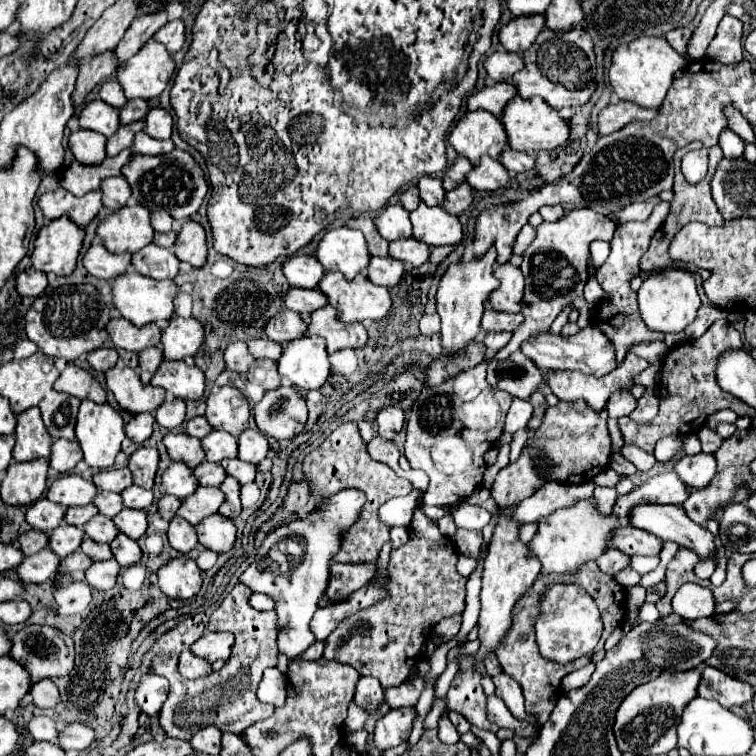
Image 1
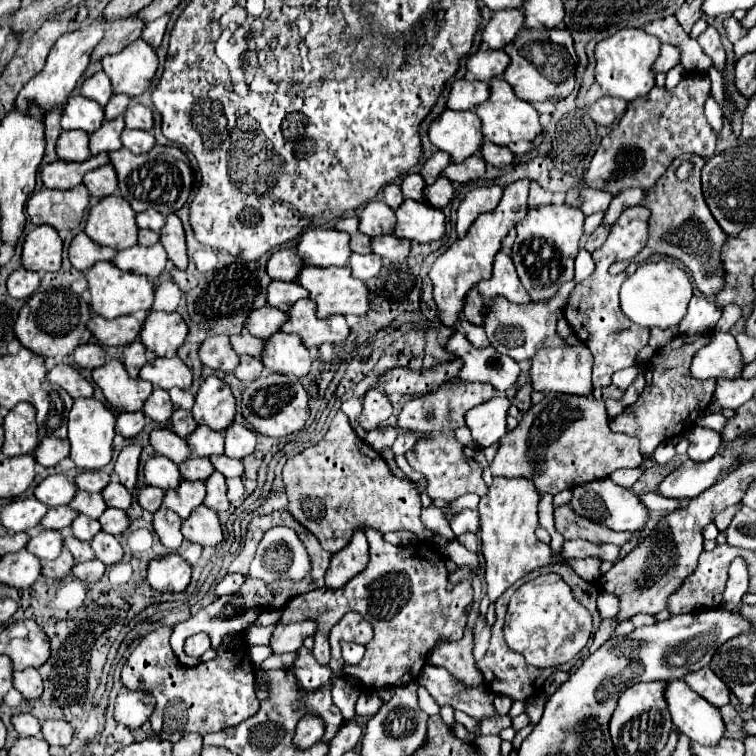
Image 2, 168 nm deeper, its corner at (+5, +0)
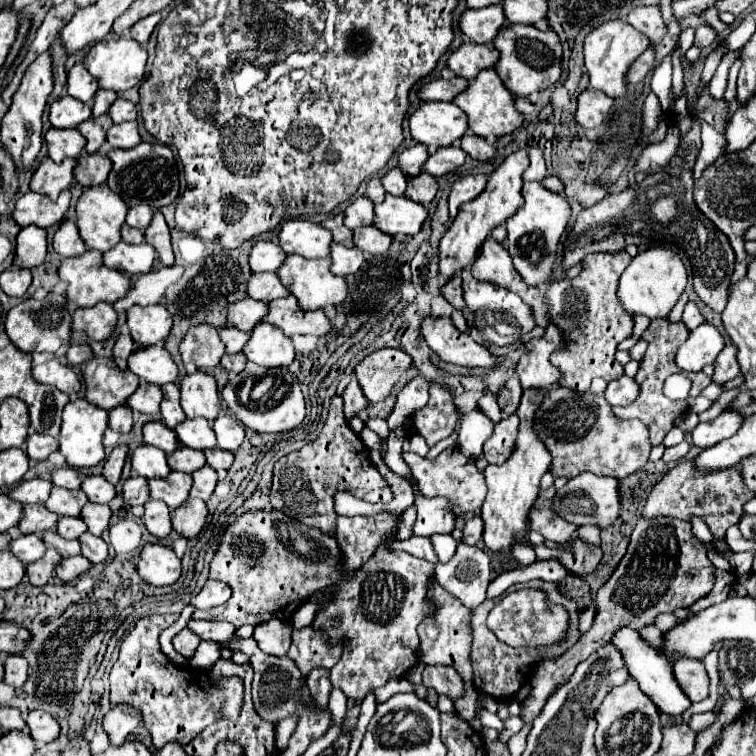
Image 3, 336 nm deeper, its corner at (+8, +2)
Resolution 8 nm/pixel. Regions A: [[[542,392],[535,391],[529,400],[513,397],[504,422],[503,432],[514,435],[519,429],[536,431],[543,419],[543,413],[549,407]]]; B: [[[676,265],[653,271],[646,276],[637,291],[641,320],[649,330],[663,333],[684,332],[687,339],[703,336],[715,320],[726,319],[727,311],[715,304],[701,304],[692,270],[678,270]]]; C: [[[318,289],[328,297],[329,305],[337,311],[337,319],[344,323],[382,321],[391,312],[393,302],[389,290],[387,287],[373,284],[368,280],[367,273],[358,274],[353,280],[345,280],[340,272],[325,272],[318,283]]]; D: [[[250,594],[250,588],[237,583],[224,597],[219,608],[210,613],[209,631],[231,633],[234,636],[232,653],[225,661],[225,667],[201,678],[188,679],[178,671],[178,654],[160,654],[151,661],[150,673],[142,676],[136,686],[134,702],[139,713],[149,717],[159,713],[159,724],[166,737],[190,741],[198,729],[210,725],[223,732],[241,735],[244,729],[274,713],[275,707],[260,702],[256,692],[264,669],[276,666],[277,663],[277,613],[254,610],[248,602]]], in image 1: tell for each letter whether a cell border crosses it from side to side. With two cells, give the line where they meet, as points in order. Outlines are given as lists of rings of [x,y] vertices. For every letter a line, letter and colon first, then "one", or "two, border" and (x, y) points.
A: two, border (529, 400), (532, 410), (527, 420), (527, 428)
B: two, border (701, 304), (696, 310), (695, 318), (682, 330)
C: one
D: two, border (150, 673), (159, 674), (168, 682), (166, 699), (161, 705), (159, 712)

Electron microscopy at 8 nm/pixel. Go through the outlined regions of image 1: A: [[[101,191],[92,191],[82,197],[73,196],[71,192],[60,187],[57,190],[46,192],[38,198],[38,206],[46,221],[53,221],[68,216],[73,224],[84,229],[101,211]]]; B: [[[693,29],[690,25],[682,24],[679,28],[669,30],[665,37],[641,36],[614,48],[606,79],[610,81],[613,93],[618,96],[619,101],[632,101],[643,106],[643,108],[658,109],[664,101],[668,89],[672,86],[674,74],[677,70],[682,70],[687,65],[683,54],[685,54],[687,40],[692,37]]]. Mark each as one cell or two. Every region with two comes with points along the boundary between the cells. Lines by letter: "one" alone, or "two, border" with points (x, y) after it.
A: one
B: two, border (665, 37), (673, 47), (682, 54)

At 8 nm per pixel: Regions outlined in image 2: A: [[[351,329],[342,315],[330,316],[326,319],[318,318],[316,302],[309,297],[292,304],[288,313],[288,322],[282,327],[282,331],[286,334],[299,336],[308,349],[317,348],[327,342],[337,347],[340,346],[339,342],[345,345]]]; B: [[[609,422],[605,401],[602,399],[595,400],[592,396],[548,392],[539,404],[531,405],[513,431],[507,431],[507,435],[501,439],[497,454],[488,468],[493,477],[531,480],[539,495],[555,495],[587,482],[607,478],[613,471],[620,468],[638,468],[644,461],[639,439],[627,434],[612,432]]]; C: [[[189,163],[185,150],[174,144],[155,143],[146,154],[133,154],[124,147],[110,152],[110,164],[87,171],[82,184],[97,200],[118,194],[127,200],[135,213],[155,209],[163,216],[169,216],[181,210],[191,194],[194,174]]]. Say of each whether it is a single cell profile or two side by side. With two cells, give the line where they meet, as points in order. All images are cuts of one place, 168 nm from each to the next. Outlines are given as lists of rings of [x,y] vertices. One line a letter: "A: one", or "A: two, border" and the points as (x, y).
A: one
B: one
C: two, border (111, 163), (117, 178), (117, 193)

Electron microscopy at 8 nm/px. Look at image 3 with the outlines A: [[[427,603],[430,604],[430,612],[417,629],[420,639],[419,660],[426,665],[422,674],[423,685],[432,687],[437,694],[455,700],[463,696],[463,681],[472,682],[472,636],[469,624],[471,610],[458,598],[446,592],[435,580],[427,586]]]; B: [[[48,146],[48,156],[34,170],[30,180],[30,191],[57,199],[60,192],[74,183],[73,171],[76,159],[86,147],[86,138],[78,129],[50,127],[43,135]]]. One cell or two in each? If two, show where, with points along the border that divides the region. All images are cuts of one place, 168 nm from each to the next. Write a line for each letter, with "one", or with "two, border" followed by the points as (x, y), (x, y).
A: two, border (426, 665), (442, 664), (444, 666), (451, 666), (463, 680)
B: two, border (48, 157), (57, 162), (66, 157), (75, 159)

